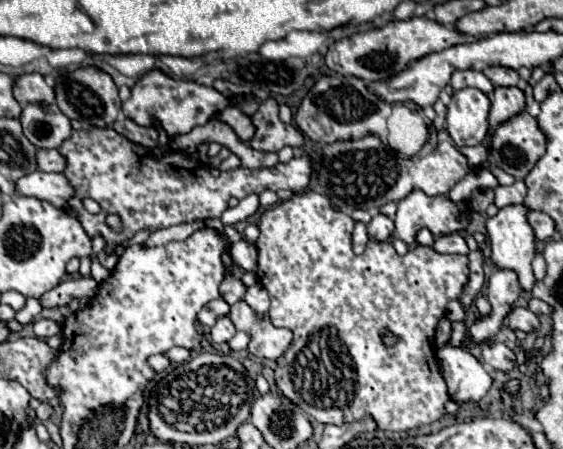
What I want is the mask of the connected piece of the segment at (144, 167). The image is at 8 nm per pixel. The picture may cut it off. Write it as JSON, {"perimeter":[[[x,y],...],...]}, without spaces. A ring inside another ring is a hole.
{"perimeter":[[[113,128],[73,130],[73,136],[63,142],[59,152],[67,158],[67,168],[63,174],[75,188],[75,196],[69,200],[67,210],[79,218],[89,236],[105,236],[107,252],[113,252],[123,240],[131,238],[141,228],[151,228],[155,232],[181,222],[221,216],[223,210],[227,210],[229,198],[245,198],[251,192],[261,194],[267,188],[275,192],[303,192],[313,174],[313,160],[307,154],[297,152],[287,164],[279,162],[273,168],[253,172],[247,168],[237,168],[231,172],[221,172],[219,178],[215,178],[203,162],[189,158],[185,152],[159,154],[125,140]],[[83,196],[99,202],[101,212],[89,214],[83,208]],[[109,214],[121,218],[123,226],[119,232],[105,222]]]}

